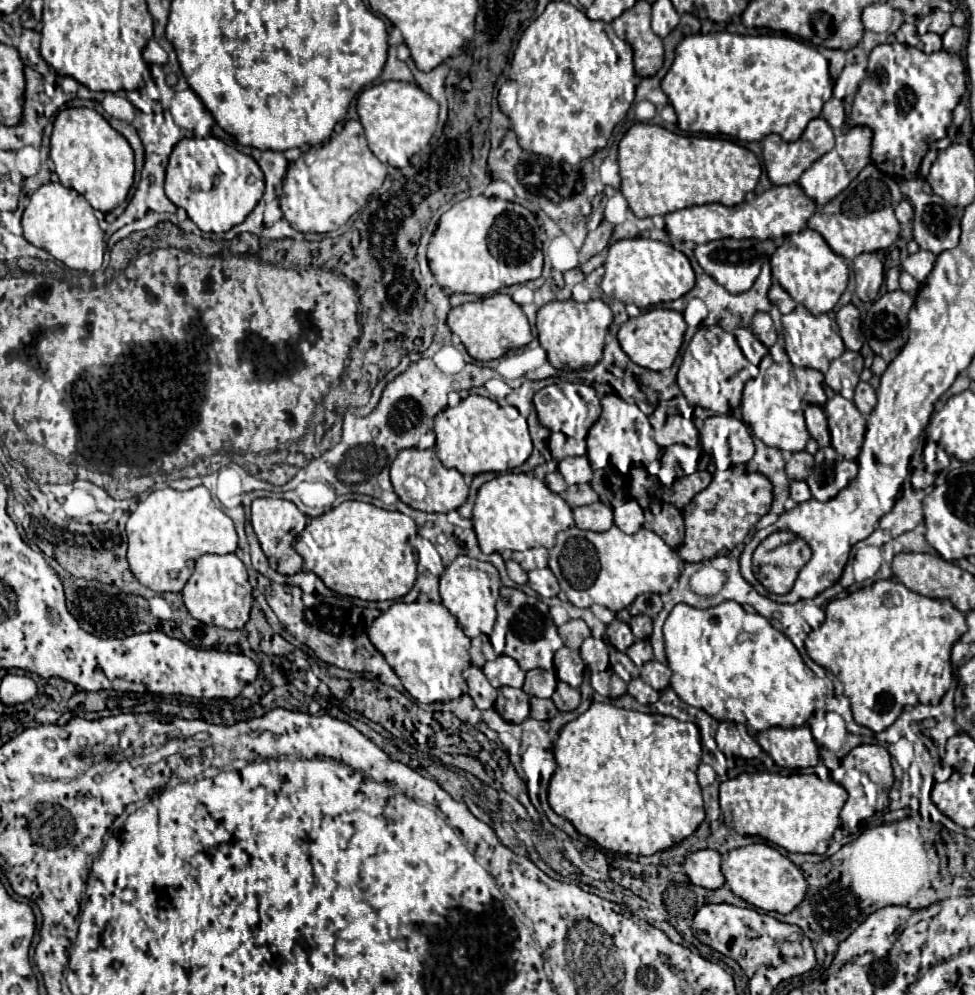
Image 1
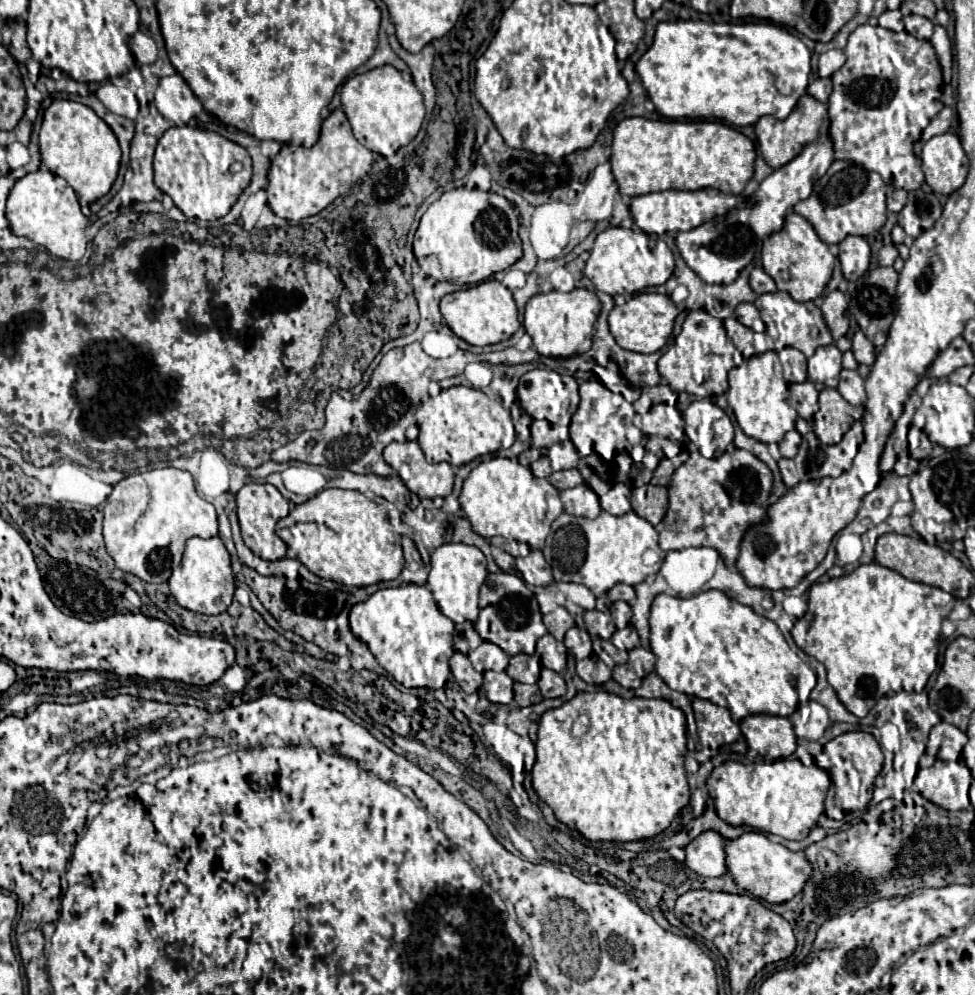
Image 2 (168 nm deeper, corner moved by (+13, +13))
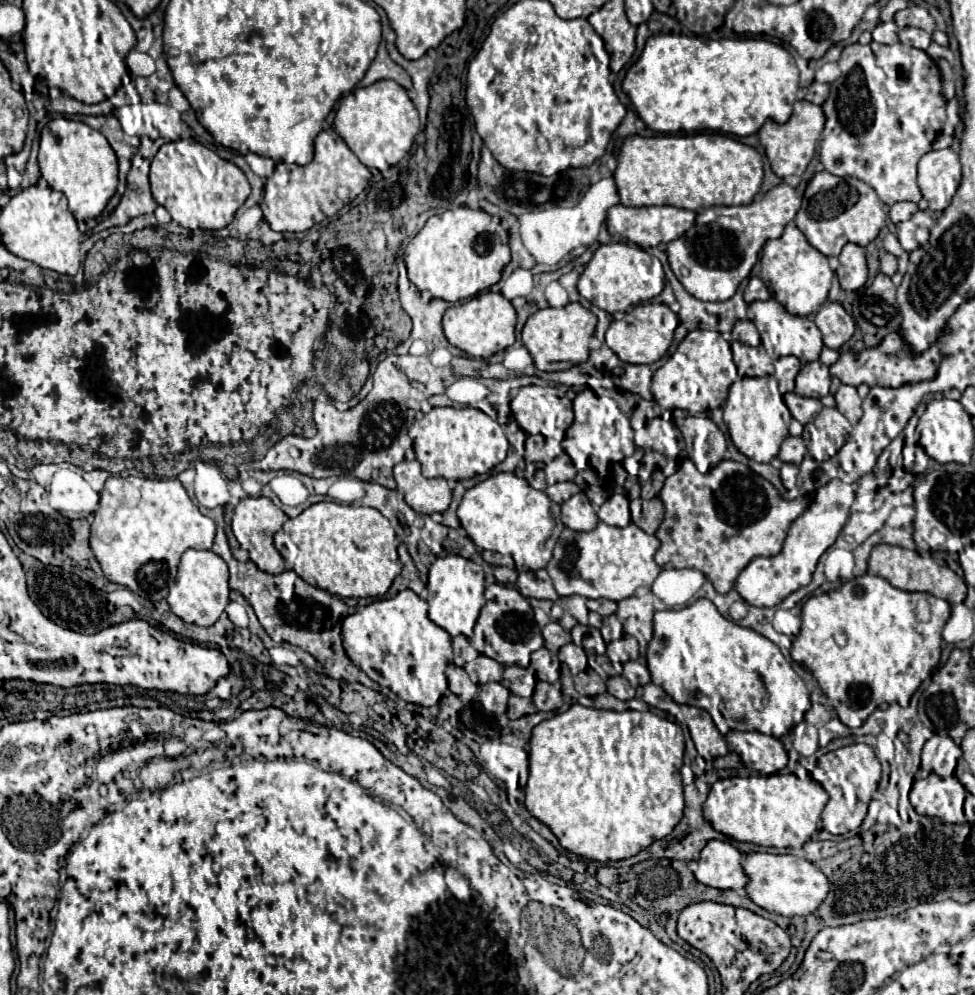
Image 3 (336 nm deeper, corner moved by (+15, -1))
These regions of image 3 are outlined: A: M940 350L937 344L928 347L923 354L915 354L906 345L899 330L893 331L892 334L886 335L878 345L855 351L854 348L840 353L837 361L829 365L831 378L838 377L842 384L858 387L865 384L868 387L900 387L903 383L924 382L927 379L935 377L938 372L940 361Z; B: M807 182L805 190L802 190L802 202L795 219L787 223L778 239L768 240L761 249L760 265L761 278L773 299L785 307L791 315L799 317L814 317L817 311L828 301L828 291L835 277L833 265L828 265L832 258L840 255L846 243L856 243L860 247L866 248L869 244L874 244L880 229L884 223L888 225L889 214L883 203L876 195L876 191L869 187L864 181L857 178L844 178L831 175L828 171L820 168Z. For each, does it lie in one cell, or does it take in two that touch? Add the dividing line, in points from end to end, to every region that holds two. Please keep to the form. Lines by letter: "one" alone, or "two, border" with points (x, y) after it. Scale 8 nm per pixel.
A: one
B: two, border (794, 221), (795, 226), (805, 238), (830, 259)

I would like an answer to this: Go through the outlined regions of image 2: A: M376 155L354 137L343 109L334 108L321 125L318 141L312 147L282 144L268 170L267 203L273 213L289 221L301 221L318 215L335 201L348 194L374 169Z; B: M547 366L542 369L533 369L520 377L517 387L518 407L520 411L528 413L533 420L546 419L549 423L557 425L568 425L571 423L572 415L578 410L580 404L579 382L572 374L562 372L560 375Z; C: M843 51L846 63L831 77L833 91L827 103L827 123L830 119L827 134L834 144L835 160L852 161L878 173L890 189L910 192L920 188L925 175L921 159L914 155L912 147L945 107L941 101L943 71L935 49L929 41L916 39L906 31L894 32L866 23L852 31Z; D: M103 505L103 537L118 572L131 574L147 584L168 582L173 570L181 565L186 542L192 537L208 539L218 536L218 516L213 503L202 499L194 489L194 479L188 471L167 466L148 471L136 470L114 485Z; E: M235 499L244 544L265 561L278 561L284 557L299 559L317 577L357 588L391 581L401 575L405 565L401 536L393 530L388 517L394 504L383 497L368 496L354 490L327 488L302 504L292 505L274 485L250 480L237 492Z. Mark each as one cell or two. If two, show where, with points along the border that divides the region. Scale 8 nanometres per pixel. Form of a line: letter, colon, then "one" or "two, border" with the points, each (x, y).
A: one
B: one
C: one
D: one
E: two, border (292, 505), (287, 514), (274, 527), (275, 534), (287, 547), (287, 556)

